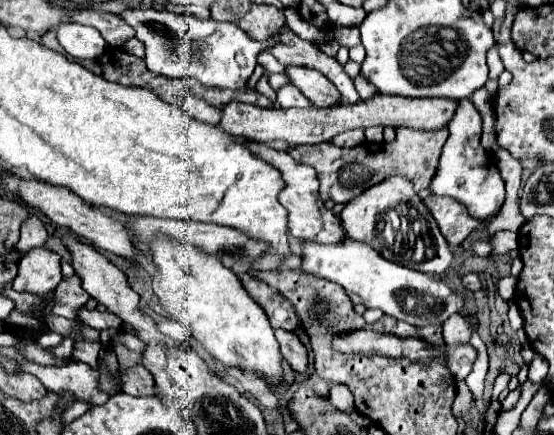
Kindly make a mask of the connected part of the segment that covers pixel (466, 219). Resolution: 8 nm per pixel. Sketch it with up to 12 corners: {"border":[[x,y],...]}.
{"border":[[429,196],[423,204],[453,248],[479,226],[453,198]]}

